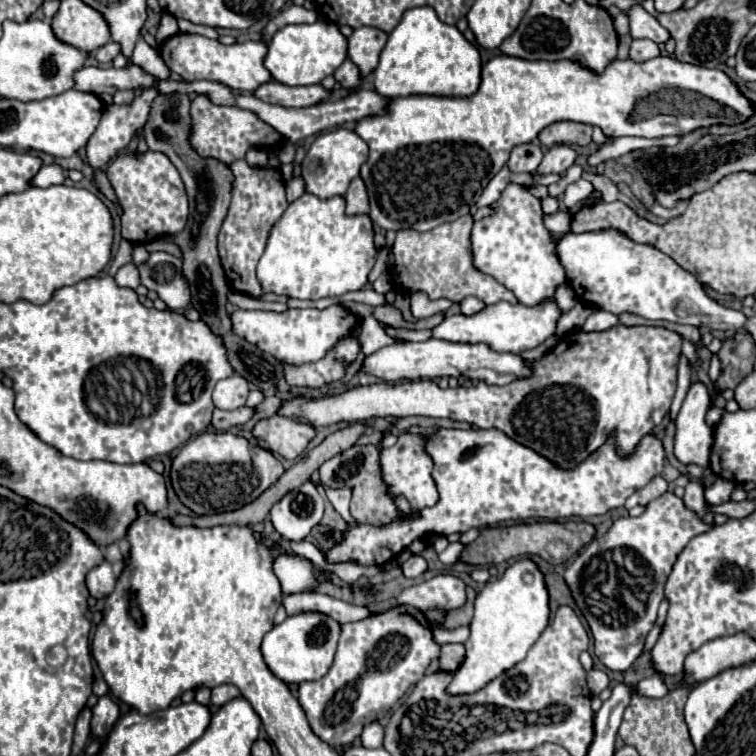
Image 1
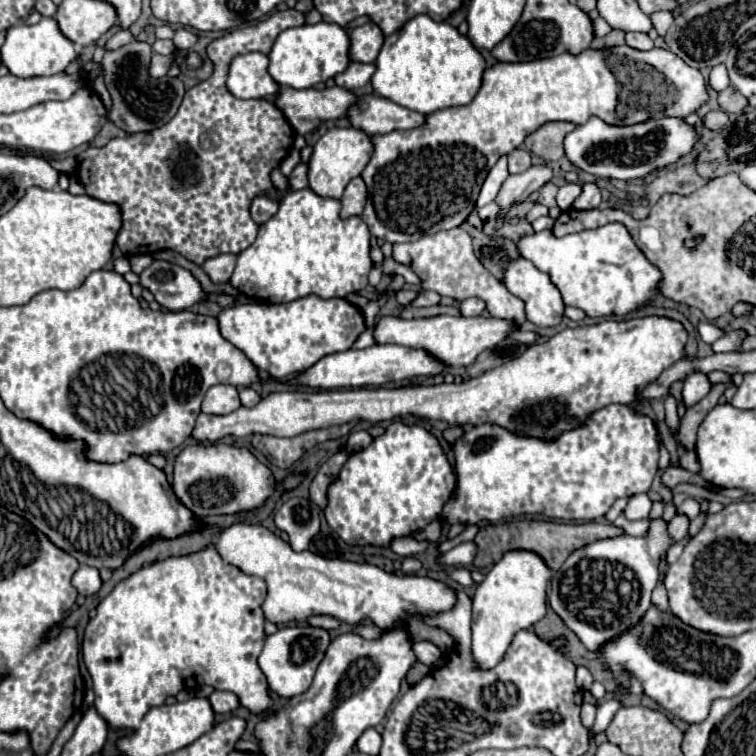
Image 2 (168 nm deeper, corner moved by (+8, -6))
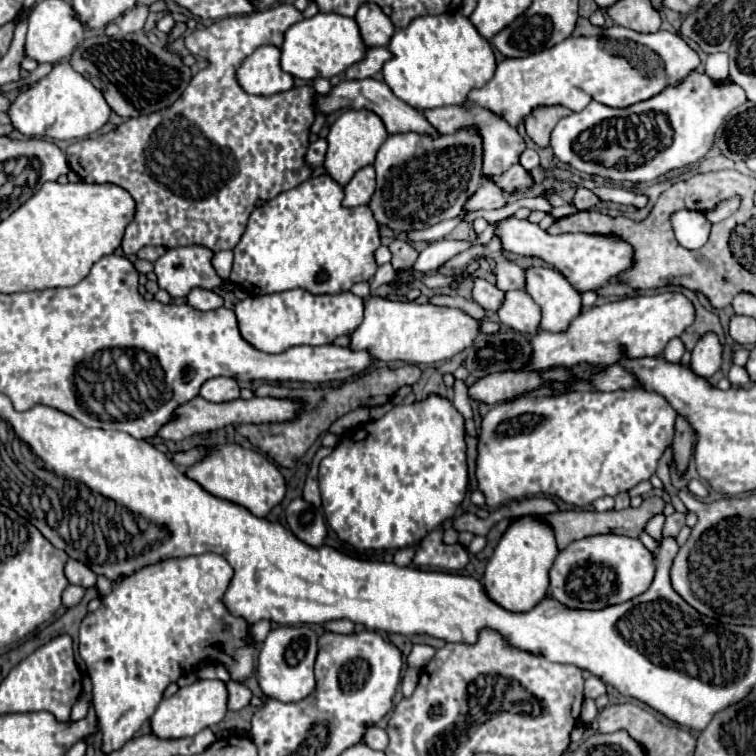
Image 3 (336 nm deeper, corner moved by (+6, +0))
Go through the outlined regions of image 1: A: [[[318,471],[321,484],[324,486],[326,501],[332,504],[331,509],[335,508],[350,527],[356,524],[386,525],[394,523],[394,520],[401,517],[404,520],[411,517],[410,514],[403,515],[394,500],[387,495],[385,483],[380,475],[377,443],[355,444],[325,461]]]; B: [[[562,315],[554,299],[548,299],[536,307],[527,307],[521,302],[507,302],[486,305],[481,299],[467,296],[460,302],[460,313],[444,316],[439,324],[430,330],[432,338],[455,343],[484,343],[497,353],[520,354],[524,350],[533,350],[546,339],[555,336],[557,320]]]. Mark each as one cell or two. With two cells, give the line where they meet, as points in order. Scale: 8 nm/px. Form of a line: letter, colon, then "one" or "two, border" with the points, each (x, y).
A: two, border (324, 487), (347, 487), (350, 490), (349, 511), (358, 523)
B: two, border (486, 306), (473, 314), (460, 313)

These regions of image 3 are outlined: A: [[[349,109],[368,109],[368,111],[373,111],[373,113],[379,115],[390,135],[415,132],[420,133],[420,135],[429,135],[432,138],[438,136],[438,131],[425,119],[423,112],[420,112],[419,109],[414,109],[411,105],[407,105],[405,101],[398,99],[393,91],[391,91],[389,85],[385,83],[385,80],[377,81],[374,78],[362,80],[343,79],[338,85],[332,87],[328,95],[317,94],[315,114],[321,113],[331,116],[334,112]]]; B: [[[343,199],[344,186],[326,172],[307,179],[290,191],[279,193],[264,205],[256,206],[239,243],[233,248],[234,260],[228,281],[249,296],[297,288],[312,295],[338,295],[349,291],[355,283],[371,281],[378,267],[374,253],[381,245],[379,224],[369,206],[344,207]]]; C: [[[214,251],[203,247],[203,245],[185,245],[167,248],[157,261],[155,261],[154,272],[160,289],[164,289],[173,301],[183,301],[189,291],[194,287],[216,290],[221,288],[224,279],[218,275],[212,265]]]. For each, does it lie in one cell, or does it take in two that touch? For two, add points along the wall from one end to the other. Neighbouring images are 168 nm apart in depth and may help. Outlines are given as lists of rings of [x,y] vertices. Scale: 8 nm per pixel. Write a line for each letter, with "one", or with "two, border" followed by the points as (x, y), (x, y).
A: one
B: one
C: one

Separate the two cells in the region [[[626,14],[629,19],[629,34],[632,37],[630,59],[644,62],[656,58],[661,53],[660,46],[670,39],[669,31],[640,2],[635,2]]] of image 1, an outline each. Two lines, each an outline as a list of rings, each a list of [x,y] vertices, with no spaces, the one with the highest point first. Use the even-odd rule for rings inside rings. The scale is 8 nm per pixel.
[[[635,2],[627,11],[629,19],[629,34],[634,39],[651,39],[657,45],[664,45],[670,39],[670,34],[661,22],[645,10],[640,2]]]
[[[634,39],[630,45],[629,55],[634,62],[644,62],[656,58],[660,53],[660,45],[651,39]]]

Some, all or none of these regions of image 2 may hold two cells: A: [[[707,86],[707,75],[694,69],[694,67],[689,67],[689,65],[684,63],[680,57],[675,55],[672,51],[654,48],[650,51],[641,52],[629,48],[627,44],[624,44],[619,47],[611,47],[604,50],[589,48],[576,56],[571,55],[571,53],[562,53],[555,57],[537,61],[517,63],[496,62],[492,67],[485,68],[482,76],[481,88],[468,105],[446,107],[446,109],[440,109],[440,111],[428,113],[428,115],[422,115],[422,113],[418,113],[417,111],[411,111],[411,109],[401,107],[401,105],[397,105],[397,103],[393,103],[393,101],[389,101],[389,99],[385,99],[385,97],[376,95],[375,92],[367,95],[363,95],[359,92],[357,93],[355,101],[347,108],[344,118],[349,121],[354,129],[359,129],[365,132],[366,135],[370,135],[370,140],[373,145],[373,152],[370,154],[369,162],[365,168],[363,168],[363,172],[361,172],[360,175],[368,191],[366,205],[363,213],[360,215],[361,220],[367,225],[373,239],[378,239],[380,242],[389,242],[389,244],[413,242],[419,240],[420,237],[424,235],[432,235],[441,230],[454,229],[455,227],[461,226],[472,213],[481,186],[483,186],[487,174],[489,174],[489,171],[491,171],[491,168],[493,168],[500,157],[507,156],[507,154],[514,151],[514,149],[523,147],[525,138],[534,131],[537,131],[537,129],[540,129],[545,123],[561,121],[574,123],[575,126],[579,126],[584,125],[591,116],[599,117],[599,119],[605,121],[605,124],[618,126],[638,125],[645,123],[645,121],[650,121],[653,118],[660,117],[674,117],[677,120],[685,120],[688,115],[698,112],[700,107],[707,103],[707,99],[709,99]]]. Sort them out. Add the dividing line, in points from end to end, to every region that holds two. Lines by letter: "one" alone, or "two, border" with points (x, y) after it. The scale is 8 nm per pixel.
A: two, border (425, 115), (423, 121), (412, 128), (393, 129), (386, 133), (370, 136)

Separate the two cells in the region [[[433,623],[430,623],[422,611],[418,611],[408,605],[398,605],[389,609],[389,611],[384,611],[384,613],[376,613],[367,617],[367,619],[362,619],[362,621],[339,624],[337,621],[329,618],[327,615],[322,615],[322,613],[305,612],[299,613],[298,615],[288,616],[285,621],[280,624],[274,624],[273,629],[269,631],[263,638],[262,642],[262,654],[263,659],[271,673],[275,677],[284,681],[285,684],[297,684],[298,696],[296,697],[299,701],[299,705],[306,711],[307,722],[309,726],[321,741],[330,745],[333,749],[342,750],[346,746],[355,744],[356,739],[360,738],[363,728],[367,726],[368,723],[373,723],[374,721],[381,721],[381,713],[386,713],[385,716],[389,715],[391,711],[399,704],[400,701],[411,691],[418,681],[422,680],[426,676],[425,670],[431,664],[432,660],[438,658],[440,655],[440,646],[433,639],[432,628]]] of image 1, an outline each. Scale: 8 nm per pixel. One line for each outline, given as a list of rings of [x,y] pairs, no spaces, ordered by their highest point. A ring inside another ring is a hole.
[[[398,605],[362,621],[342,624],[338,647],[329,672],[321,679],[299,684],[296,698],[303,711],[306,711],[307,722],[313,733],[331,748],[342,750],[355,744],[368,723],[381,721],[381,713],[389,715],[411,688],[426,676],[425,670],[440,655],[440,646],[432,635],[433,626],[422,611],[408,605]]]
[[[305,612],[288,616],[263,638],[263,659],[271,673],[285,684],[301,684],[321,679],[334,661],[342,624],[322,613]]]

